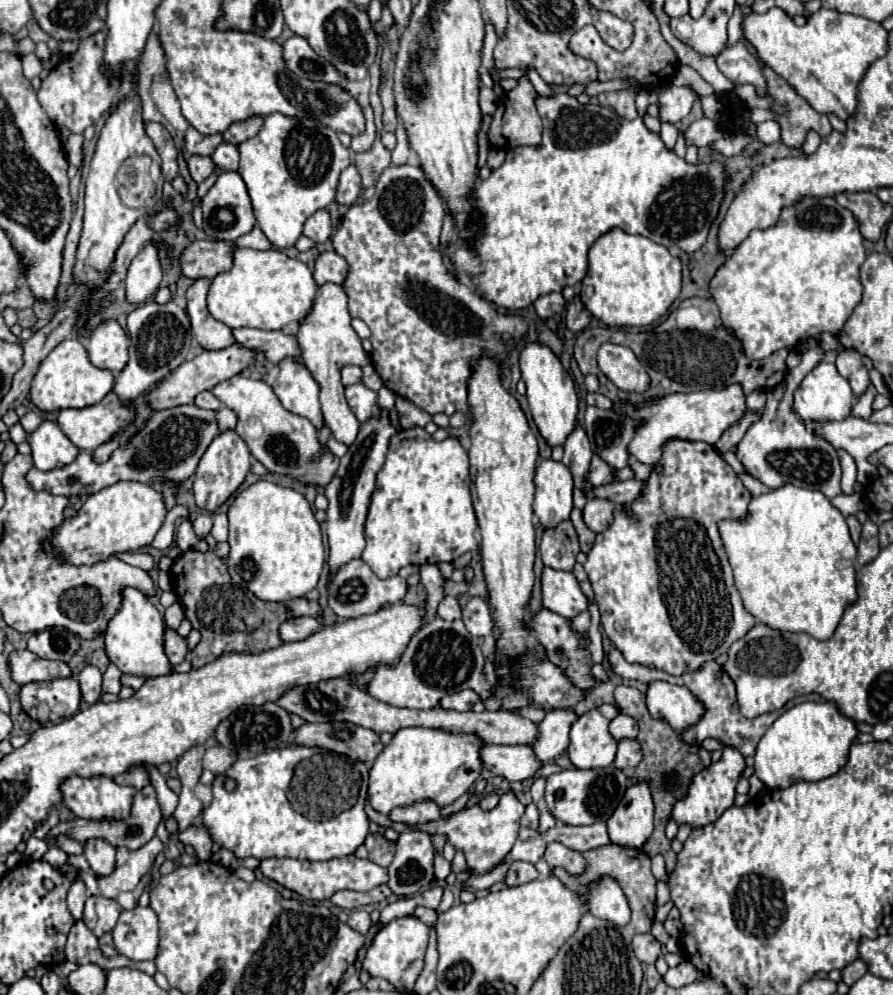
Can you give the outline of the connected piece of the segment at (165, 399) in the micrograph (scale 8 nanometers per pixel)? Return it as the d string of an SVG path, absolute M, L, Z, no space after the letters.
M233 344L231 348L223 348L223 350L203 350L193 360L183 362L175 372L171 372L169 378L159 382L157 388L145 392L145 404L151 410L163 410L163 408L175 408L181 404L191 404L199 392L211 390L215 384L225 382L231 376L239 374L243 368L247 368L253 362L253 356L255 356L255 350L247 350L245 346L239 346L239 344Z

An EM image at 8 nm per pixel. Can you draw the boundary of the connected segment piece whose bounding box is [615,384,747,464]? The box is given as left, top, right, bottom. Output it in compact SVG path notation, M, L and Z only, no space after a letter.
M729 384L721 390L701 390L701 392L665 396L663 400L645 404L641 410L633 410L629 404L617 402L615 412L623 412L643 422L629 444L629 452L643 464L655 464L655 460L659 460L661 456L661 446L669 438L701 440L707 444L715 444L727 428L731 428L743 418L743 414L747 412L747 406L745 406L745 392L741 384Z

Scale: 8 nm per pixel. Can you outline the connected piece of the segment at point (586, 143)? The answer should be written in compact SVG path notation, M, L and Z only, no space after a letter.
M640 90L636 96L638 116L629 122L621 116L617 120L615 110L611 120L611 108L579 104L577 98L565 92L549 98L537 94L535 106L545 126L543 142L539 146L519 146L509 150L505 164L477 184L475 204L483 214L483 228L471 246L455 240L455 244L443 248L443 256L451 258L453 272L467 272L491 302L509 310L521 310L543 294L561 292L565 286L581 282L587 274L587 252L591 244L615 226L629 234L647 236L667 248L677 246L689 254L699 250L721 208L727 170L723 162L687 164L685 158L679 158L673 150L665 148L657 132L647 130L643 116L649 105L657 103L658 95L659 90Z

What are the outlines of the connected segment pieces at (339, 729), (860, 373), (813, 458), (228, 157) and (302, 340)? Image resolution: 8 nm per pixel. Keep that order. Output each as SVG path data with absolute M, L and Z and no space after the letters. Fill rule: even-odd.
M305 722L295 730L295 744L319 746L361 762L373 762L385 748L373 730L351 722Z
M843 350L839 356L837 356L837 370L843 378L847 378L847 382L851 384L853 388L853 394L859 398L867 386L871 384L869 382L869 374L867 374L867 368L863 366L861 362L861 354L855 352L855 350Z
M811 346L807 352L803 352L801 364L789 370L783 382L767 392L767 404L761 412L761 418L751 424L737 446L737 458L743 462L747 472L769 488L781 488L785 482L791 482L801 488L819 490L827 498L841 494L841 466L837 450L825 438L809 430L791 408L795 388L801 384L803 376L811 372L823 358L825 350L821 346ZM777 422L785 422L785 426L779 430Z
M221 142L215 148L215 152L211 154L211 158L217 164L217 168L223 170L223 172L229 172L229 170L235 172L237 166L239 166L239 150L237 150L237 146L227 144L227 142Z
M325 282L319 288L319 294L315 298L311 314L299 326L297 340L303 350L303 364L307 366L311 376L315 376L315 380L321 386L321 408L323 408L323 418L325 418L327 426L331 428L333 436L339 442L351 446L359 432L359 420L355 418L355 414L351 412L351 408L343 396L339 368L343 368L347 364L365 366L365 364L369 364L369 356L363 352L361 340L355 334L355 330L351 328L351 316L347 310L347 294L341 284Z

